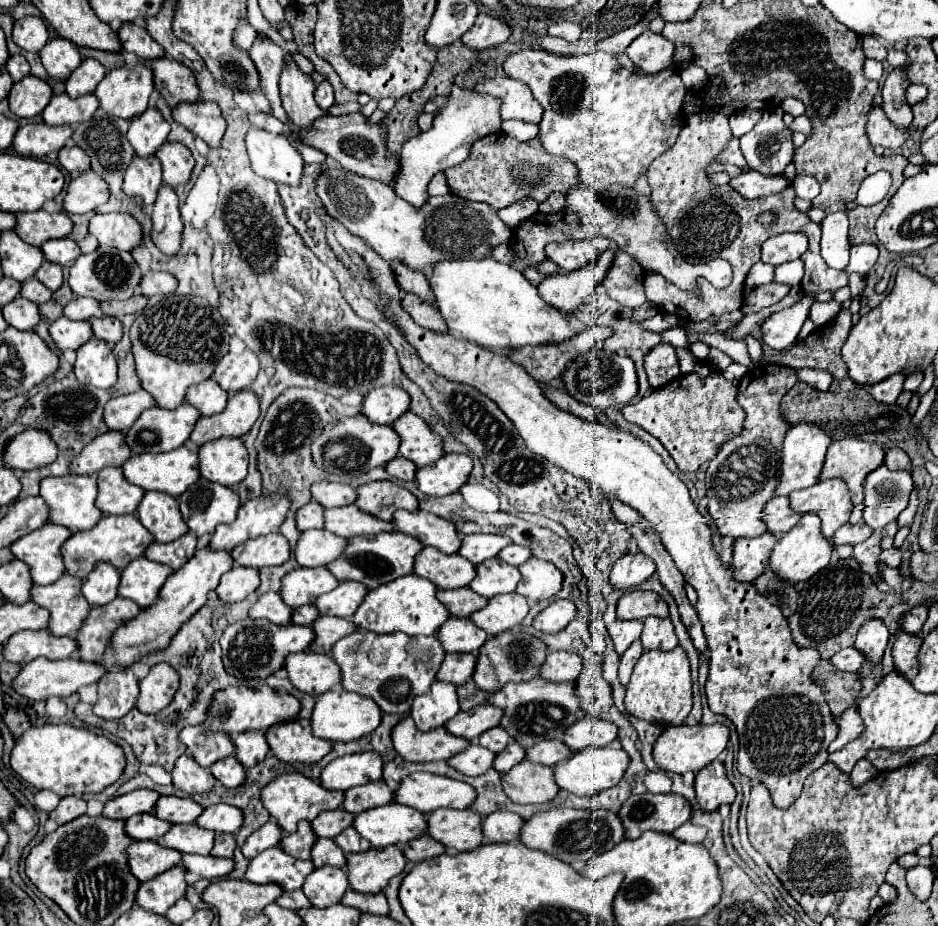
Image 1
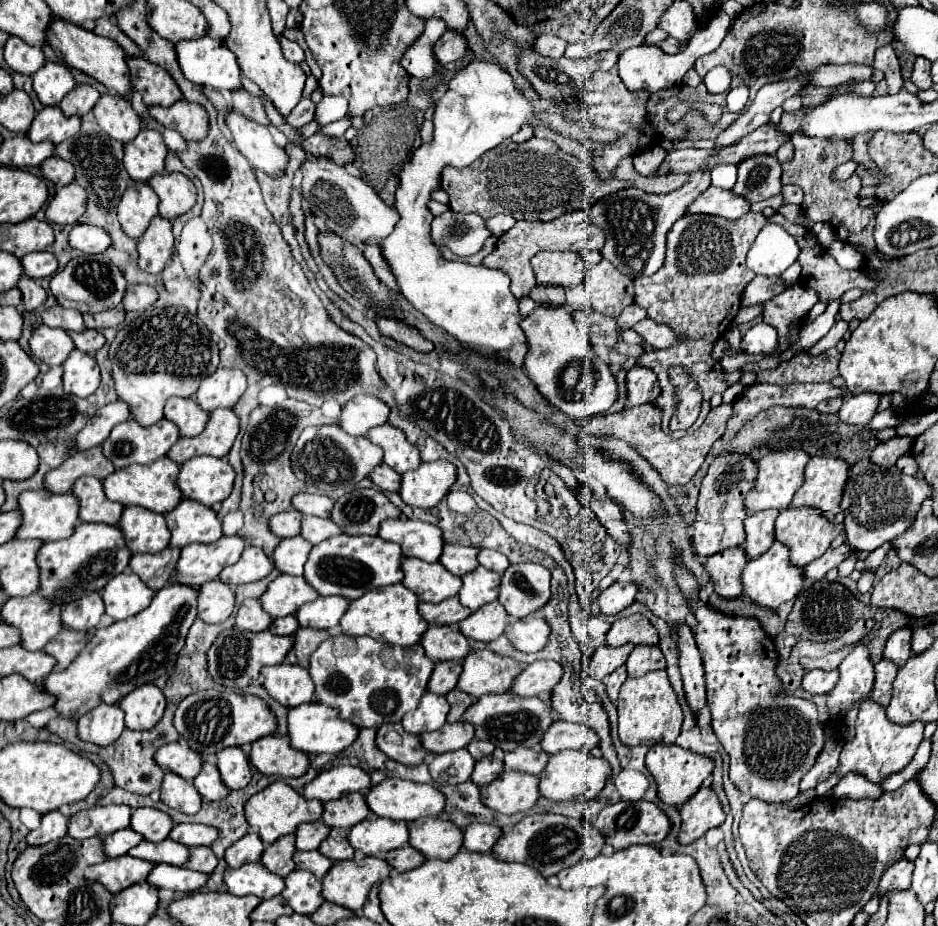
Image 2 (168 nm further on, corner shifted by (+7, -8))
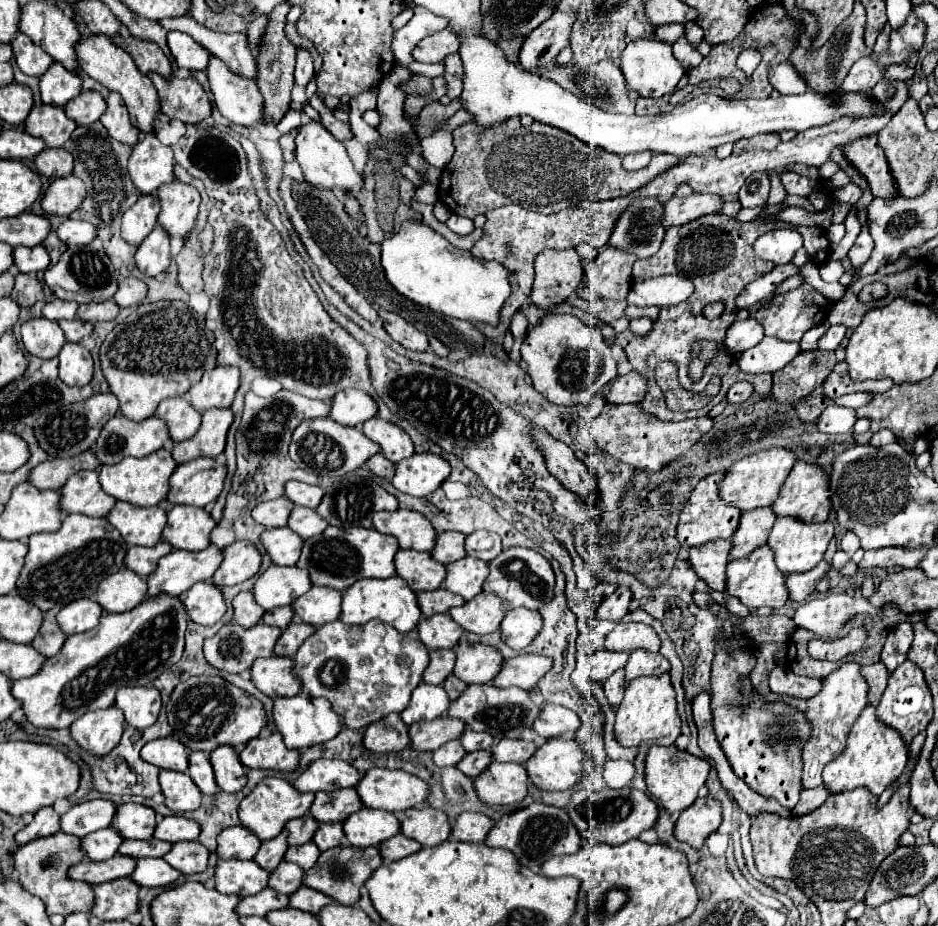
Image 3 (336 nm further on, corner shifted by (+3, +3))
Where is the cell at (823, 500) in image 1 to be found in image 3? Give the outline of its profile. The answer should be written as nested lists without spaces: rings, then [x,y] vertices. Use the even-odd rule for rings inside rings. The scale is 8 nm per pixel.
[[[778,517],[770,537],[768,537],[768,547],[774,551],[774,559],[776,559],[776,567],[784,573],[804,573],[810,571],[812,567],[816,567],[816,563],[820,563],[824,559],[826,547],[830,543],[830,539],[834,537],[834,525],[832,523],[802,523],[798,519],[786,519],[786,517]]]

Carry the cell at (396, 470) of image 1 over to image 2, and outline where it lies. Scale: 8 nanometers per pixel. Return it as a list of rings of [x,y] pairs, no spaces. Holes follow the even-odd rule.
[[[376,466],[372,472],[370,472],[370,480],[384,492],[398,492],[400,488],[400,474],[396,474],[390,466]]]

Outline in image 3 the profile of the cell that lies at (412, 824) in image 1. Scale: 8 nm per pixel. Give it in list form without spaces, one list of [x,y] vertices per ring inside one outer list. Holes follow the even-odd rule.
[[[366,807],[350,815],[342,823],[342,827],[344,827],[346,839],[356,847],[378,845],[380,841],[386,841],[396,833],[400,833],[400,823],[394,817],[394,813],[366,809]]]

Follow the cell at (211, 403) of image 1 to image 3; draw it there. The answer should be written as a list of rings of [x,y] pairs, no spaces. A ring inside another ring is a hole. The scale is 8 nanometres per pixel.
[[[172,397],[172,399],[162,401],[158,405],[156,415],[166,421],[170,439],[174,443],[186,441],[192,435],[196,435],[196,431],[200,427],[200,417],[202,417],[200,413],[196,413],[196,409],[184,397]]]

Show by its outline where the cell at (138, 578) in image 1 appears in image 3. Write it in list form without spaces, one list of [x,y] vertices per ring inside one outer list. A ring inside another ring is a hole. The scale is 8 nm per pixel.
[[[122,569],[98,585],[94,599],[108,613],[130,611],[146,599],[146,579],[130,569]]]

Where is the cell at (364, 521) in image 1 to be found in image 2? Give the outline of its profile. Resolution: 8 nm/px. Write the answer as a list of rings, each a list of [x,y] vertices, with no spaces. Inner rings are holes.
[[[304,516],[302,520],[302,532],[300,532],[310,544],[320,544],[336,534],[342,534],[340,526],[336,526],[330,518],[316,518],[316,516]]]

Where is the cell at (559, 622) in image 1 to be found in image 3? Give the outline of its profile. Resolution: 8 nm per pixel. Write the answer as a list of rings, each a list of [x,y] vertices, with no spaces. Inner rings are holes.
[[[518,607],[518,609],[506,611],[500,623],[500,635],[508,647],[512,647],[514,651],[520,651],[534,641],[540,627],[542,627],[542,617],[538,611]]]

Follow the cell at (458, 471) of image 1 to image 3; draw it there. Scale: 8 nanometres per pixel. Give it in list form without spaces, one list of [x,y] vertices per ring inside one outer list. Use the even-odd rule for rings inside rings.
[[[414,453],[412,457],[396,463],[392,485],[412,497],[426,497],[436,491],[442,481],[450,475],[446,459],[434,453]]]

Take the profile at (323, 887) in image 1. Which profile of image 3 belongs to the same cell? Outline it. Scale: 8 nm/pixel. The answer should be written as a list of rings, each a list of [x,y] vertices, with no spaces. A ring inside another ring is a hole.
[[[282,861],[282,863],[270,873],[268,885],[270,885],[270,889],[274,889],[274,891],[278,891],[278,893],[292,895],[292,893],[302,885],[302,875],[304,875],[304,871],[302,871],[296,863]]]

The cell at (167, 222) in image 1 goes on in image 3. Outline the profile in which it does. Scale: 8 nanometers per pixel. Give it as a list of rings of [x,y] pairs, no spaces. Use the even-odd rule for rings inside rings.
[[[156,227],[136,251],[136,267],[148,275],[156,277],[164,273],[170,265],[170,237],[162,227]]]

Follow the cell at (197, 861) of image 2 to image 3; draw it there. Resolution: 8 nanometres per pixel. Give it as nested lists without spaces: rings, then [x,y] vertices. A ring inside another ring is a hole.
[[[180,841],[172,845],[168,855],[164,855],[162,859],[178,869],[182,875],[194,875],[206,869],[208,851],[198,841]]]

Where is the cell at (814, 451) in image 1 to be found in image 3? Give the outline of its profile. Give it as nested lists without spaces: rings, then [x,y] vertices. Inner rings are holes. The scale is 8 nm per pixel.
[[[764,449],[758,453],[752,453],[740,461],[736,461],[726,473],[720,483],[720,499],[728,505],[738,507],[740,511],[752,511],[758,507],[768,507],[772,501],[776,501],[778,491],[792,471],[792,465],[796,463],[796,455],[786,449]]]

